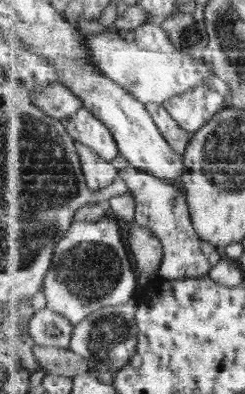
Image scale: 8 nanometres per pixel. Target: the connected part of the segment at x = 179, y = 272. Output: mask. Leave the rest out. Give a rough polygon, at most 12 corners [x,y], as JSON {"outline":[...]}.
{"outline":[[118,171],[135,222],[162,240],[159,278],[198,278],[221,260],[178,183]]}

